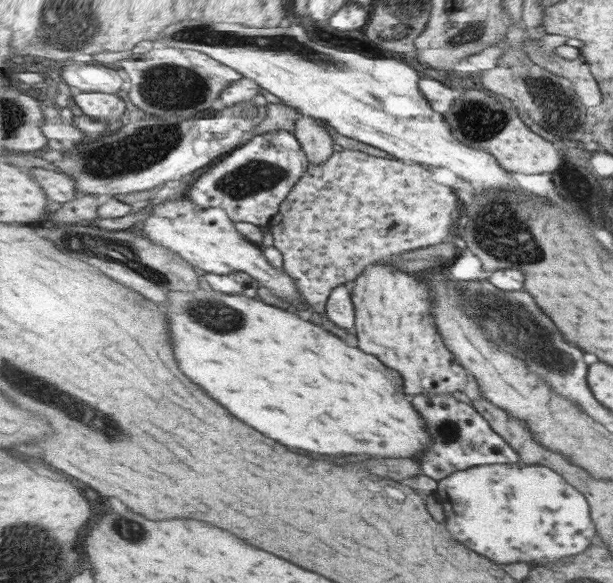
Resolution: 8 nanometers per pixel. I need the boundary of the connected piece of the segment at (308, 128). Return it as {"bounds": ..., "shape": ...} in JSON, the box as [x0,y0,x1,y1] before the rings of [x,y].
{"bounds":[295,113,335,164],"shape":[[[303,113],[301,118],[296,120],[295,134],[300,144],[304,146],[308,154],[310,164],[324,164],[324,162],[335,152],[333,150],[332,134],[318,118]]]}

